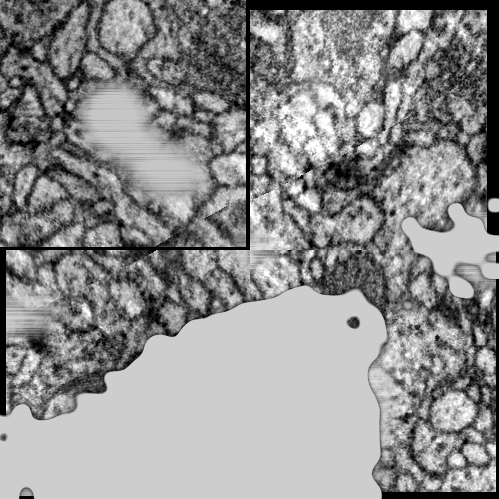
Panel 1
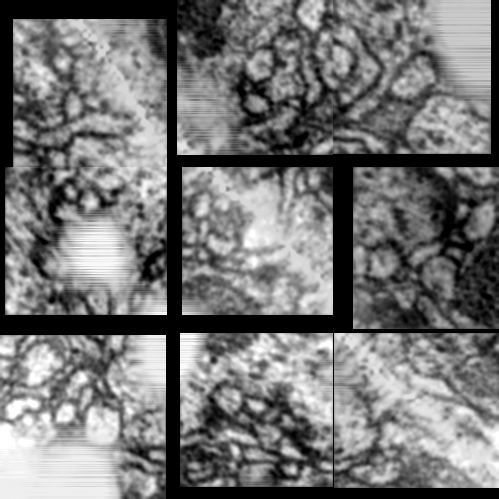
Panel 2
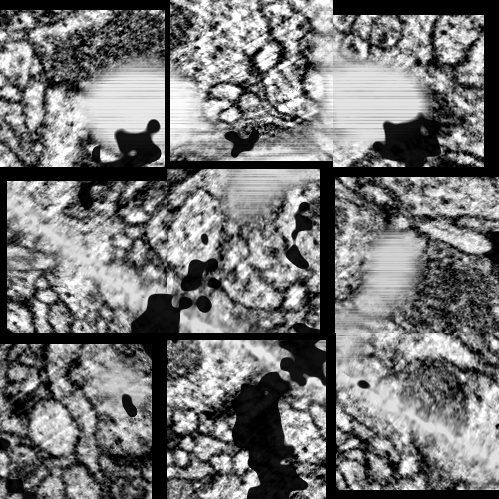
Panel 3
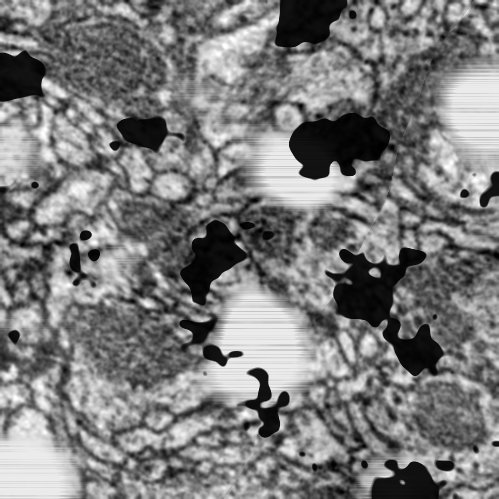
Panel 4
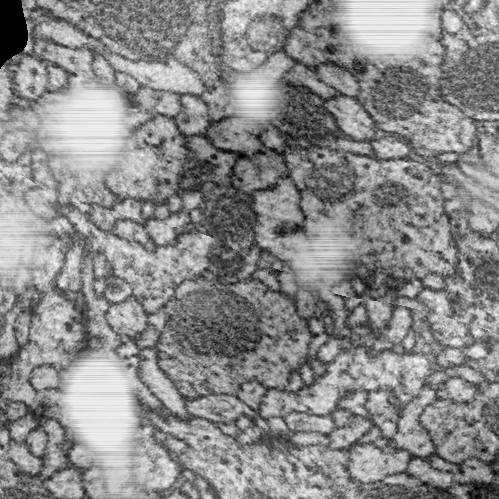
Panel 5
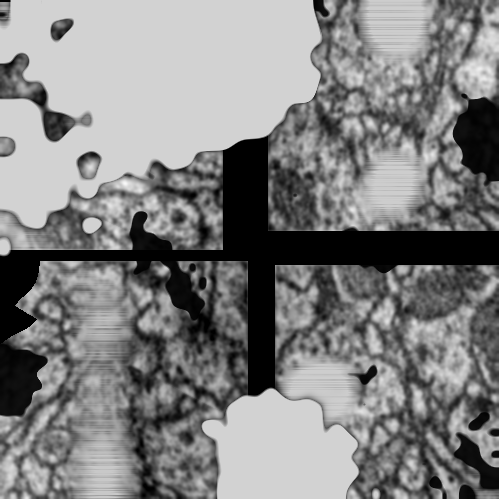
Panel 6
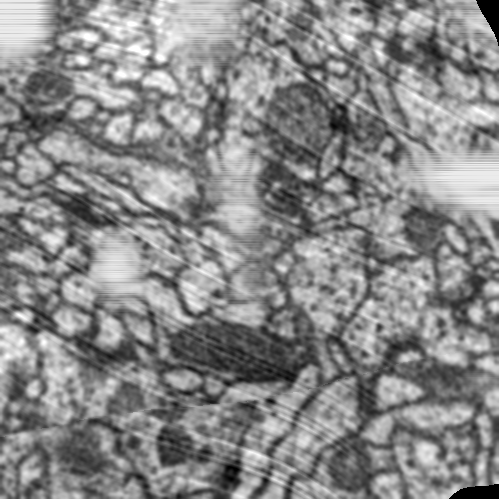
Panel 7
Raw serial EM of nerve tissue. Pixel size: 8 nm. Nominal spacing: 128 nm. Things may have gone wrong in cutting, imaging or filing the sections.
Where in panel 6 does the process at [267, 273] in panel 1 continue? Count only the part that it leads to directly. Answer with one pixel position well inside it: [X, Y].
[283, 311]

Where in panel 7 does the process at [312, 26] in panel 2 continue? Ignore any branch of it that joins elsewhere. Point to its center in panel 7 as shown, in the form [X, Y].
[281, 326]

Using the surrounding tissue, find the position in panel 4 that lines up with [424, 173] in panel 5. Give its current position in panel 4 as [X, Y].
[361, 219]

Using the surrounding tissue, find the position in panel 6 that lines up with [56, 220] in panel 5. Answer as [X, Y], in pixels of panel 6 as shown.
[65, 359]

